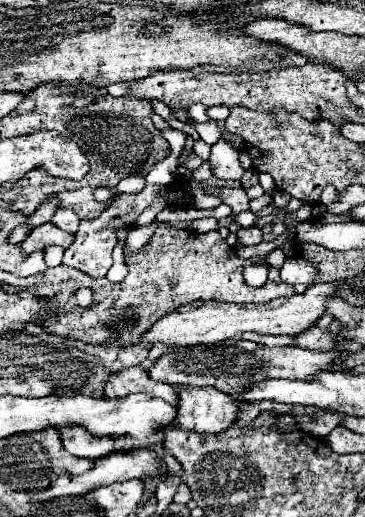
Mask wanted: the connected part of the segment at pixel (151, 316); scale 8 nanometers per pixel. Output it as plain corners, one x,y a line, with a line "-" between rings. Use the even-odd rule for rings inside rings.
158,223
158,229
154,231
150,243
134,253
124,249
124,259
130,273
122,283
94,279
68,267
46,269
40,283
28,285
24,289
38,299
56,303
58,309
54,313
46,313
42,309
32,319
32,323
40,325
52,335
78,339
88,345
126,347
138,343
140,337
162,315
186,303
194,303
200,299
226,303
268,303
276,297
288,297
294,293
294,287
282,283
278,269
274,267
264,287
248,287
242,277
242,259
236,255
234,247
222,243
218,231
198,234
194,231
176,231
166,223
-
82,287
90,287
94,291
94,303
88,309
78,307
74,301
74,293

